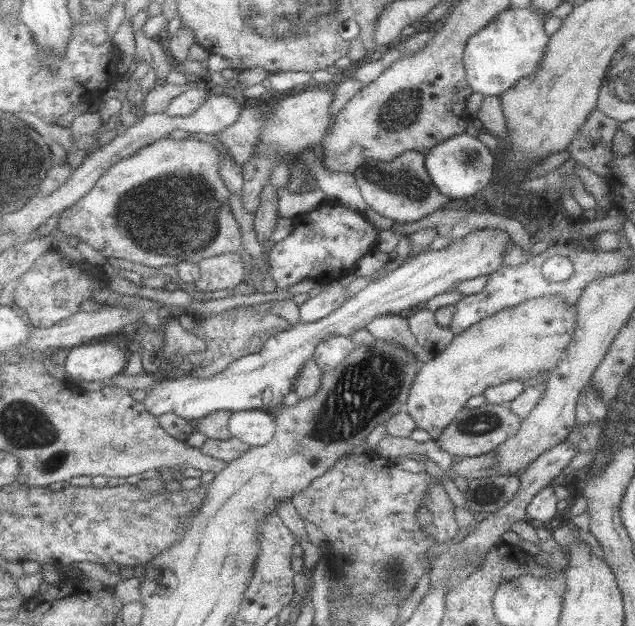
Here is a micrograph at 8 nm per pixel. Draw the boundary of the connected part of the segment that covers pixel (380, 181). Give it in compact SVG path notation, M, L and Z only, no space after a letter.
M410 151L391 163L370 160L355 175L371 209L398 223L418 222L453 201L436 185L427 166L427 155L420 151Z

